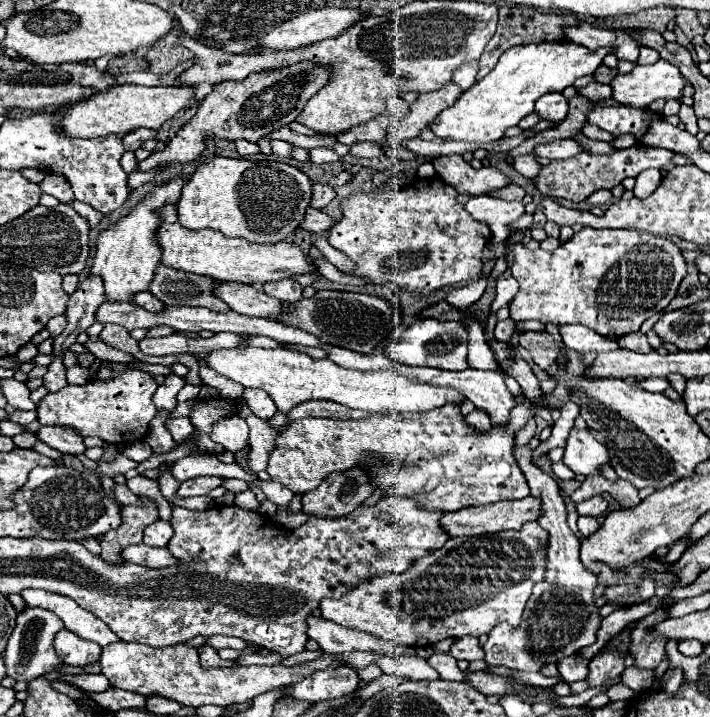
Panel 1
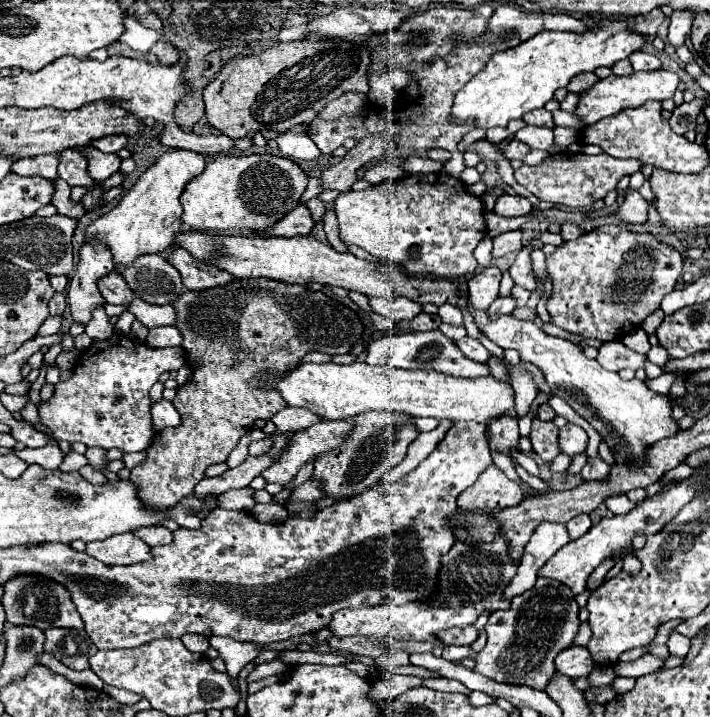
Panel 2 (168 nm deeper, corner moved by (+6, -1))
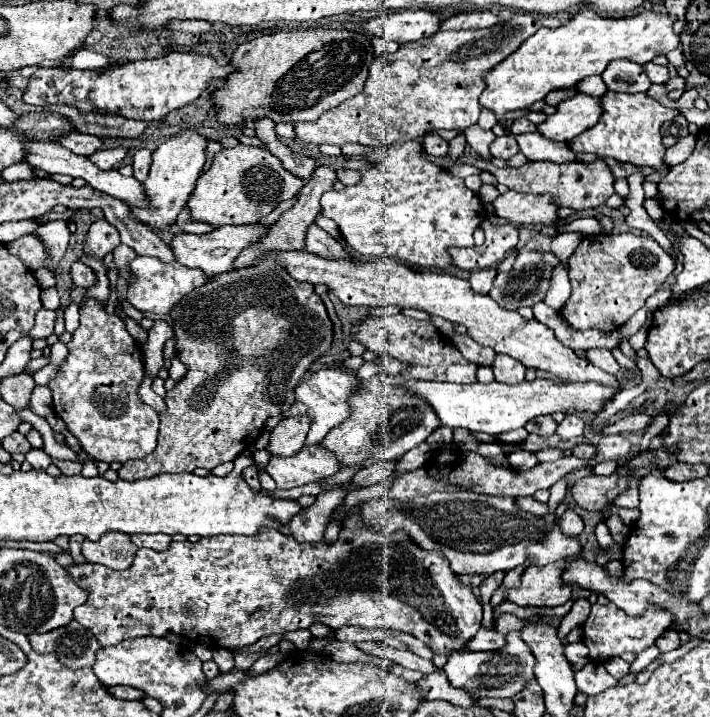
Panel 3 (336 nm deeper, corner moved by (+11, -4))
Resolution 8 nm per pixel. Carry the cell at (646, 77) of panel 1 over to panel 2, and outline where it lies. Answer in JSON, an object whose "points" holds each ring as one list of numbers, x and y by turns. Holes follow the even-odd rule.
{"points":[[657,69,657,71,649,71,649,73,635,71,635,73,625,75,625,77,609,75,607,79,597,81,597,85,593,85,591,89,587,89,581,95,575,113,581,117,581,121,585,125,591,125,591,123,597,123,603,117,621,113,623,109,629,109,629,107,639,107,639,105,643,105,647,101,671,99,677,85,679,85,679,77,675,73,671,73,671,71,665,71,665,69]]}

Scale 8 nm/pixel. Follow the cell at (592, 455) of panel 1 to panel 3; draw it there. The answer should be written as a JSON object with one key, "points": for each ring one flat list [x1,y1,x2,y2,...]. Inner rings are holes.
{"points":[[566,414,566,418,558,424,556,434,560,434,562,438,578,438,584,434,584,422,574,414]]}

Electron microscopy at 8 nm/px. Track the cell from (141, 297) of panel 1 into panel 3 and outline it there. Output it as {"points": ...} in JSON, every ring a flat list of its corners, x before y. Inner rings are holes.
{"points":[[76,260,76,262,70,266,70,278,72,278,72,282,74,282,76,286,82,286,82,288,90,288,90,286,94,286,94,282,96,282,94,272,92,272,88,266,84,266,80,260]]}

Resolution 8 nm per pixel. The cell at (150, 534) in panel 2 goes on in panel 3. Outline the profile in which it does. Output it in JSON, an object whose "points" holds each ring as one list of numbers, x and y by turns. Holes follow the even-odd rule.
{"points":[[132,534,132,544,138,548,150,548,156,552,162,552,170,546,172,538,168,534]]}

